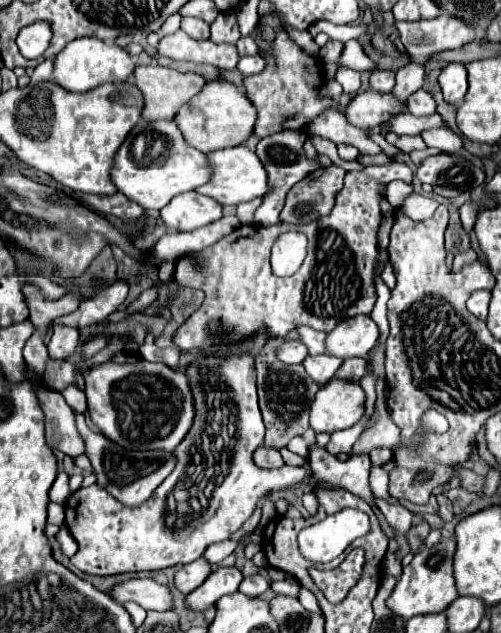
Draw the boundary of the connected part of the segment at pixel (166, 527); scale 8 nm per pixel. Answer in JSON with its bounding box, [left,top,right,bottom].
[66,354,312,576]

